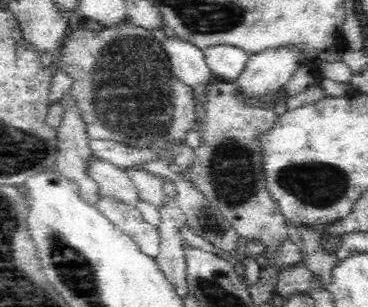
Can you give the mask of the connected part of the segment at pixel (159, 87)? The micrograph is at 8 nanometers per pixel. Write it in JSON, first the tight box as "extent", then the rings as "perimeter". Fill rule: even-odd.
{"extent":[47,18,202,163],"perimeter":[[[129,18],[122,19],[114,28],[108,26],[100,31],[69,28],[52,62],[55,67],[66,72],[70,79],[70,89],[63,94],[65,106],[62,96],[48,105],[47,124],[57,128],[68,113],[78,112],[88,139],[112,140],[134,148],[134,151],[150,152],[150,161],[174,163],[177,153],[188,146],[188,131],[194,129],[200,132],[202,111],[201,104],[194,98],[193,89],[174,75],[167,53],[165,45],[156,41],[151,29],[130,22]]]}

